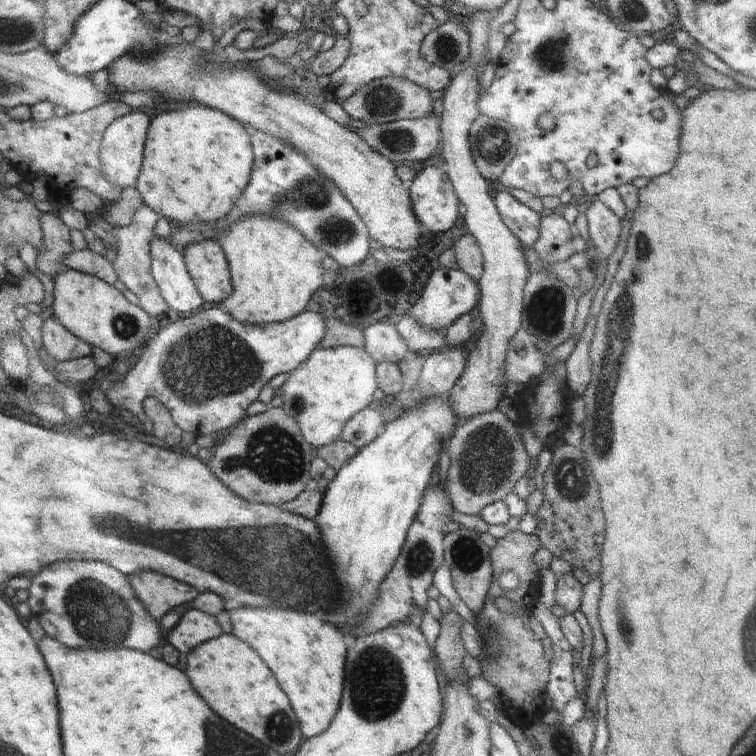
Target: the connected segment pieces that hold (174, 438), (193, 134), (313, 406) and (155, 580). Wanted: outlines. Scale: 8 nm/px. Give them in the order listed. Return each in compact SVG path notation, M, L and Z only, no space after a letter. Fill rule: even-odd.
M149 396L144 400L144 409L152 434L168 446L180 446L183 430L175 423L166 406L155 396Z
M200 105L186 106L174 112L164 112L150 123L145 143L145 160L139 173L137 189L143 204L164 216L171 223L186 224L212 222L231 212L232 204L248 188L254 166L254 153L246 128L218 110Z
M317 346L281 386L281 407L296 419L301 434L314 450L332 444L339 438L343 424L372 402L377 389L375 363L362 347Z
M138 571L128 577L141 603L159 622L169 610L181 604L190 604L200 594L199 590L184 581L158 571Z

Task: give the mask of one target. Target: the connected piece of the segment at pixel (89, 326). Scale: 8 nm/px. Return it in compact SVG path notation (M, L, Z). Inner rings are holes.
M68 267L60 268L53 277L50 305L54 318L61 321L71 333L91 346L108 352L115 359L118 359L118 354L131 354L146 340L151 325L149 313L142 307L134 306L134 303L130 304L130 300L124 298L122 292L118 292L107 280Z

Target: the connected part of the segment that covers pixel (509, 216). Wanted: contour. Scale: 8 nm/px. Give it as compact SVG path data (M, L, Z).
M499 191L493 198L497 211L519 242L532 249L539 234L541 214L522 204L511 192Z

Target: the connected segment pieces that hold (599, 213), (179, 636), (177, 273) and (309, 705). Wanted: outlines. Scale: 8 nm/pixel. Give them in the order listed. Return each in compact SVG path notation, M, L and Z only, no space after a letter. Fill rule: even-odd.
M592 197L592 204L585 212L588 220L589 242L585 243L585 250L590 260L588 265L596 274L599 266L607 266L610 255L618 243L622 228L618 216L613 215L610 208L601 204L598 198Z
M192 608L184 612L178 624L165 636L178 652L186 656L187 652L194 650L199 644L218 638L222 633L215 616Z
M164 237L150 241L151 273L161 295L176 312L198 310L205 300L188 274L182 251Z
M237 608L229 610L230 620L233 624L233 634L246 644L250 644L258 656L266 662L266 666L274 672L278 678L278 684L286 692L288 688L288 700L298 716L298 722L302 726L304 736L322 735L330 726L331 720L338 710L340 694L344 686L344 662L346 662L346 644L340 630L336 630L332 624L326 624L318 620L314 614L292 610L292 608ZM302 674L304 680L296 678Z

